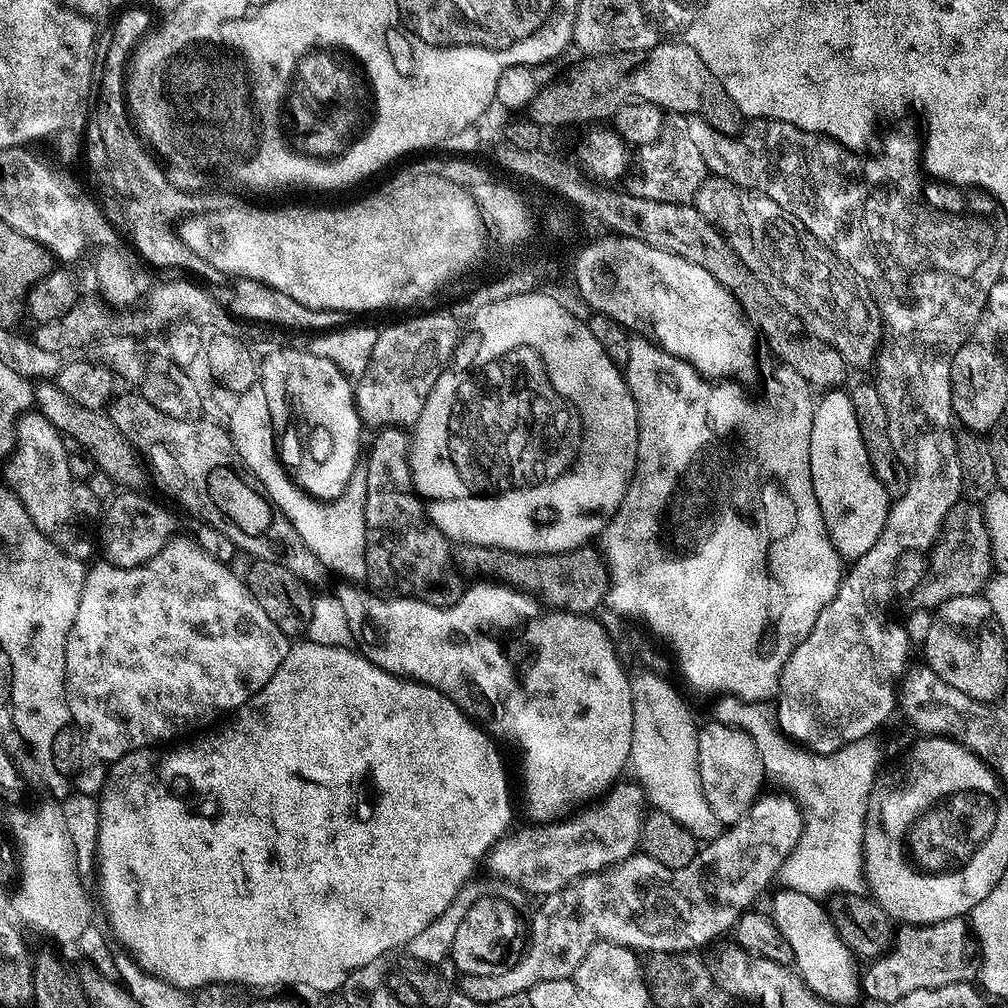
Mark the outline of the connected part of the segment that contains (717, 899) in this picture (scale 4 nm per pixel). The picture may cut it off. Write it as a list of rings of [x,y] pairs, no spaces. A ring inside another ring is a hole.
[[[763,793],[762,795],[759,795],[757,797],[755,803],[752,804],[750,810],[747,811],[747,814],[744,815],[742,817],[742,819],[739,820],[739,822],[731,824],[726,829],[723,829],[721,831],[718,839],[714,839],[712,841],[709,841],[702,849],[699,849],[697,851],[695,858],[690,862],[690,866],[686,866],[685,868],[667,868],[666,866],[662,866],[662,862],[654,862],[654,858],[650,858],[649,856],[646,856],[643,854],[633,854],[632,857],[629,858],[629,860],[623,860],[622,863],[616,865],[615,868],[606,868],[602,872],[591,872],[591,874],[589,876],[582,876],[582,877],[580,877],[580,879],[575,880],[575,882],[568,885],[567,888],[563,888],[558,894],[558,901],[560,900],[560,904],[555,904],[557,902],[555,899],[552,899],[552,898],[545,899],[543,901],[543,903],[541,903],[544,905],[542,905],[541,908],[537,910],[536,917],[534,917],[532,920],[532,936],[531,936],[531,932],[530,932],[530,939],[527,941],[526,947],[523,949],[522,955],[519,957],[519,959],[517,959],[515,961],[515,963],[517,962],[517,964],[514,965],[513,968],[505,967],[503,970],[489,971],[489,972],[492,972],[489,974],[489,976],[468,976],[468,977],[466,977],[464,980],[464,988],[462,988],[463,995],[469,996],[469,998],[471,998],[474,1002],[478,1002],[482,1006],[494,1006],[502,998],[510,998],[511,996],[519,996],[521,994],[527,993],[528,989],[533,988],[533,986],[536,985],[538,982],[554,982],[555,980],[567,980],[569,978],[575,977],[576,971],[578,970],[578,966],[582,962],[582,958],[586,958],[586,950],[590,950],[590,946],[594,946],[598,942],[614,942],[615,944],[622,945],[623,948],[631,948],[633,950],[639,950],[641,953],[644,953],[644,954],[651,954],[654,952],[690,952],[690,953],[695,953],[697,950],[700,950],[700,949],[696,949],[696,948],[702,947],[704,944],[712,941],[714,938],[722,935],[726,931],[728,931],[728,933],[729,933],[735,927],[737,921],[741,918],[741,916],[743,916],[745,912],[749,911],[755,905],[755,904],[753,904],[753,902],[761,894],[762,890],[772,880],[773,880],[773,882],[775,881],[775,878],[779,875],[779,871],[780,871],[781,866],[784,865],[786,858],[793,852],[793,850],[797,847],[797,845],[800,844],[801,834],[804,833],[803,809],[800,807],[799,804],[796,803],[795,800],[793,800],[791,795],[778,793],[780,795],[784,795],[781,797],[778,794],[766,794],[766,795],[765,794],[766,793]]]

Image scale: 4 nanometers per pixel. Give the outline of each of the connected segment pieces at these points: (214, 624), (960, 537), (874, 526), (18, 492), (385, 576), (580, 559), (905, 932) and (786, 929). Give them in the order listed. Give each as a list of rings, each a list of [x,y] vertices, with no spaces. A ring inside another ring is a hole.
[[[183,534],[177,535],[169,540],[154,558],[150,558],[145,564],[139,564],[133,568],[119,568],[116,564],[107,562],[93,563],[85,571],[84,585],[80,591],[80,601],[78,602],[78,614],[74,618],[74,626],[66,638],[66,674],[64,675],[64,685],[66,686],[66,698],[68,699],[68,714],[71,723],[79,728],[84,735],[84,746],[89,753],[92,752],[100,760],[115,762],[121,760],[126,754],[137,752],[143,748],[155,748],[167,745],[167,740],[172,740],[175,736],[184,736],[187,732],[192,732],[195,728],[200,728],[203,724],[208,724],[211,720],[219,718],[223,712],[227,714],[235,713],[241,708],[270,678],[274,678],[274,670],[282,666],[282,658],[286,658],[290,647],[290,638],[270,622],[266,610],[254,602],[254,596],[250,594],[247,583],[240,580],[231,571],[231,567],[213,559],[208,552],[200,547],[195,539],[187,540]]]
[[[976,502],[958,503],[946,516],[940,539],[931,549],[930,574],[912,593],[910,603],[916,610],[935,610],[941,604],[950,602],[950,598],[981,595],[993,575],[992,543],[984,521],[984,509]]]
[[[828,390],[814,404],[810,430],[810,474],[814,498],[822,510],[832,545],[845,561],[862,558],[888,525],[890,501],[882,482],[870,466],[862,430],[858,430],[858,414],[851,395],[844,390]]]
[[[35,410],[25,411],[14,427],[16,442],[11,449],[12,457],[4,464],[3,483],[20,499],[34,526],[38,526],[38,530],[42,530],[42,534],[46,534],[54,546],[58,546],[70,558],[81,562],[91,561],[98,502],[94,494],[90,494],[87,483],[81,482],[70,472],[67,465],[70,452],[68,448],[64,449],[65,441],[61,433],[42,413]]]
[[[395,426],[379,429],[372,440],[372,449],[367,449],[368,468],[366,467],[366,506],[364,507],[364,557],[366,558],[367,583],[373,589],[397,588],[404,598],[421,600],[439,608],[449,608],[458,602],[462,591],[461,577],[450,557],[454,548],[448,537],[434,526],[428,517],[425,501],[416,493],[412,485],[412,471],[408,461],[410,436],[405,429]]]
[[[461,544],[455,549],[454,564],[465,577],[487,578],[493,582],[509,584],[561,612],[595,613],[595,608],[599,604],[603,605],[608,595],[608,564],[604,561],[601,549],[596,546],[575,548],[569,552],[538,554]]]
[[[955,916],[946,922],[937,924],[909,924],[895,933],[891,949],[882,956],[871,961],[866,972],[866,992],[876,1000],[888,1006],[895,1005],[906,994],[914,994],[914,990],[930,990],[938,986],[950,986],[959,980],[971,981],[978,972],[978,952],[974,947],[974,937],[967,919]]]
[[[781,887],[772,896],[770,919],[780,932],[780,939],[792,951],[796,959],[795,971],[806,981],[817,996],[823,996],[829,1005],[852,1004],[862,996],[862,976],[856,973],[857,957],[848,943],[840,936],[840,931],[832,925],[830,912],[819,899],[806,894],[798,894]]]

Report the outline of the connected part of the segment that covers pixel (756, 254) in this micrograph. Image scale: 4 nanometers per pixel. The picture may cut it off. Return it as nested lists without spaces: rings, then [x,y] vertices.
[[[708,178],[696,191],[694,205],[697,211],[723,232],[738,258],[742,258],[742,262],[746,262],[746,266],[758,274],[762,286],[766,286],[766,290],[770,290],[770,294],[774,294],[774,298],[778,298],[786,310],[795,314],[812,335],[838,349],[849,369],[873,367],[886,329],[868,285],[856,275],[854,269],[847,268],[826,245],[810,234],[810,230],[806,230],[806,226],[802,226],[802,222],[798,222],[785,208],[778,206],[778,202],[766,195],[740,188],[728,180]]]

